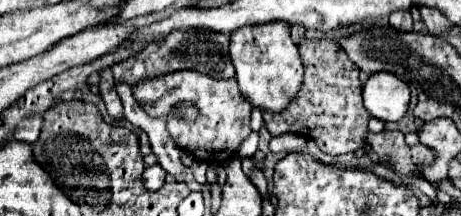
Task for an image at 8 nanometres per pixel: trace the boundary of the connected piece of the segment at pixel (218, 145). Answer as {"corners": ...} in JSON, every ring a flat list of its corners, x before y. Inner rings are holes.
{"corners":[[175,71,161,77,143,79,131,89,135,101,145,109,145,113,151,117,167,117,167,129,175,139,175,143,183,151,195,155,201,161,223,163,225,159,233,157,241,141,251,133,249,127,251,103,241,95,235,79,217,81,199,71],[187,103,195,105,199,111,199,117,195,121,187,121,171,115,173,109,183,107]]}

